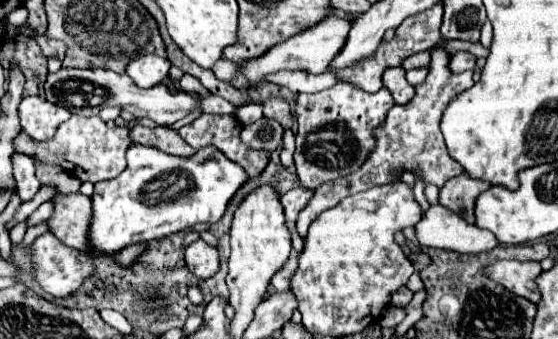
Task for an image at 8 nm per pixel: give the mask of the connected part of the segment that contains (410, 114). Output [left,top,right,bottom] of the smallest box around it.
[296,49,474,237]

